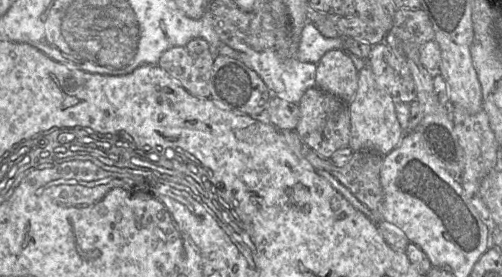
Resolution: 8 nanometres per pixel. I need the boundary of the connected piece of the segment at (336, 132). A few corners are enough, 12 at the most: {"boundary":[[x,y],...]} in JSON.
{"boundary":[[314,87],[295,132],[320,157],[349,146],[346,101]]}

